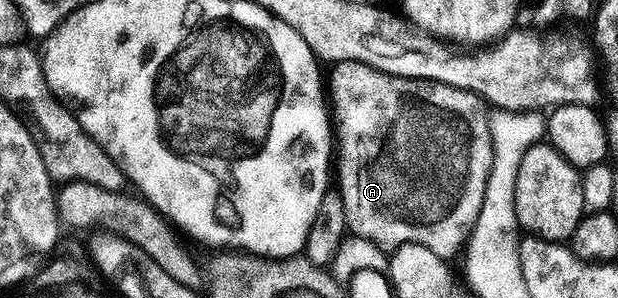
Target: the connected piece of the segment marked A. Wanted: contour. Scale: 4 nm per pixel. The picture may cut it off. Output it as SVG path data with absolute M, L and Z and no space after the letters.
M412 79L409 85L404 87L403 92L409 96L409 102L402 103L403 113L400 118L397 116L396 106L393 102L390 105L381 103L381 110L373 110L377 118L373 122L385 122L386 129L393 130L393 134L385 134L389 142L357 142L357 138L345 138L345 143L339 147L339 153L336 155L335 166L339 168L337 178L341 181L339 193L343 208L345 209L345 224L350 235L365 238L369 242L376 242L382 248L396 248L405 244L421 244L429 248L435 256L444 260L452 260L462 251L463 245L471 231L475 220L479 216L479 208L483 204L483 192L487 188L487 176L491 172L491 160L493 159L493 149L491 148L491 128L489 127L490 111L486 103L481 101L477 94L467 92L463 88L455 88L451 84L442 82L427 82L420 79Z

